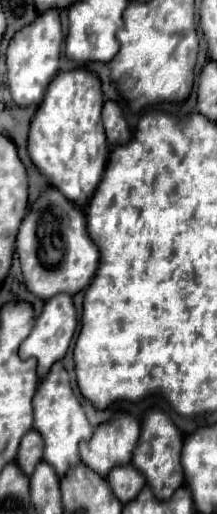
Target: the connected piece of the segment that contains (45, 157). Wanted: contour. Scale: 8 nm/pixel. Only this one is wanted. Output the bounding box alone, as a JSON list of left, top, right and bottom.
[28,69,108,207]

